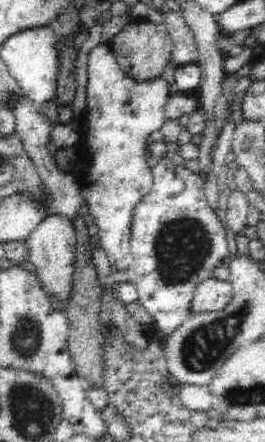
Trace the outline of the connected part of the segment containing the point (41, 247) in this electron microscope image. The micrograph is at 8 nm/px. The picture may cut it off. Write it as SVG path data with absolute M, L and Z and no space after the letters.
M49 213L49 216L37 225L26 240L30 248L30 267L33 269L42 285L59 301L69 302L73 291L73 264L75 264L75 248L77 244L74 225L64 216Z

